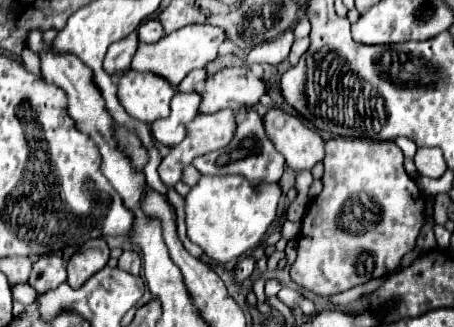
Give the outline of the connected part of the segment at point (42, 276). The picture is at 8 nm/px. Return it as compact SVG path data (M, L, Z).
M41 256L31 270L29 284L37 292L47 292L57 288L61 282L67 280L67 262L61 256Z

